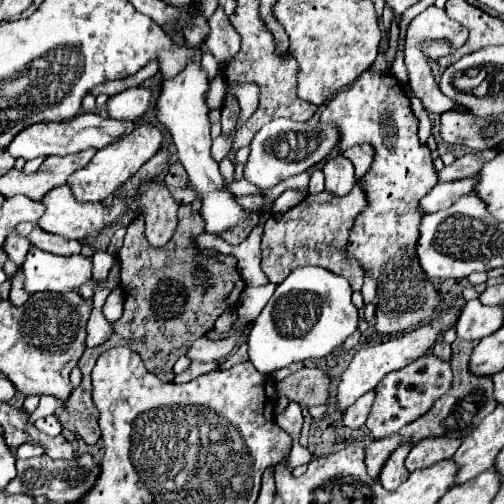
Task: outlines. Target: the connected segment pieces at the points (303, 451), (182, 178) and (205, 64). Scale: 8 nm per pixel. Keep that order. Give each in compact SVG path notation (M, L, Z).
M295 442L294 445L292 445L292 451L290 451L290 465L292 465L292 467L306 465L312 457L314 457L314 455L312 455L306 447L302 447L298 442Z
M174 161L170 165L168 175L164 177L164 183L166 183L168 191L172 193L172 197L180 205L190 205L194 201L194 193L192 191L184 191L184 187L186 187L186 171L182 169L182 165L178 161Z
M204 50L202 53L201 66L207 73L208 79L212 79L219 69L218 61L216 61L213 55L207 50Z

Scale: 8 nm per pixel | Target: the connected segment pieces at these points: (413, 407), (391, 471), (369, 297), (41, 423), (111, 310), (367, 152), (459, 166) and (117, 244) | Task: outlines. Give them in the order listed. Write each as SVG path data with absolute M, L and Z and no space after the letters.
M426 353L424 357L406 365L404 369L386 375L376 387L376 401L366 421L366 427L370 429L372 437L382 439L386 435L392 435L394 431L400 431L414 419L422 417L450 389L450 383L452 383L450 365L438 359L434 353Z
M400 445L398 451L394 451L394 455L390 455L390 459L386 461L386 467L382 467L382 475L380 475L380 483L384 489L398 489L398 485L402 481L408 479L408 471L404 467L404 459L410 451L410 445Z
M364 277L364 285L362 285L362 295L364 295L364 303L372 303L374 297L376 297L376 283L374 283L374 277Z
M50 415L46 419L38 419L38 421L34 421L34 425L38 427L38 431L42 431L46 435L52 435L52 437L62 431L62 425L60 425L60 421L54 415Z
M114 289L110 295L108 295L108 299L106 299L106 303L104 303L104 307L102 307L102 313L104 313L104 317L110 321L110 323L114 323L114 321L118 321L120 317L122 317L123 313L123 304L124 297L121 289Z
M356 145L356 147L350 147L344 151L344 155L354 163L354 169L356 169L356 177L364 177L368 171L370 171L370 165L374 161L374 147L372 145Z
M494 149L462 155L452 165L444 165L438 171L438 181L458 181L458 179L472 177L474 173L478 173L484 167L484 163L488 163L490 159L494 159L494 155L496 155Z
M120 225L120 227L116 229L116 233L114 233L114 237L110 239L110 245L108 245L108 253L110 253L110 255L116 255L116 253L120 251L124 235L126 235L126 225Z

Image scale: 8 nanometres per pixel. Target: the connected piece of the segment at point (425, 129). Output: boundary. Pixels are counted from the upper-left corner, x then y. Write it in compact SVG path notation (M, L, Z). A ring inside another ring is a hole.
M406 84L404 89L408 91L408 98L410 99L412 110L419 120L418 138L422 144L425 144L431 135L431 121L427 112L423 109L420 100L414 95L410 85Z

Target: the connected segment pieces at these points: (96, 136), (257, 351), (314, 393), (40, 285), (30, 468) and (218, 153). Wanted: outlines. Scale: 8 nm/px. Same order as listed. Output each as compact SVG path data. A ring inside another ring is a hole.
M80 113L66 123L34 123L34 127L26 127L26 131L20 131L6 149L12 157L24 157L24 159L36 159L36 157L46 157L46 155L64 157L64 155L78 153L88 147L102 149L114 139L118 139L120 135L130 133L132 127L134 127L132 121L114 121L114 119L102 119L96 113Z
M300 267L292 271L274 291L262 313L252 323L252 331L248 337L250 347L250 363L262 375L272 375L276 369L288 367L296 361L320 359L338 349L356 329L360 321L360 311L352 303L352 287L340 275L334 275L322 267Z
M304 367L298 373L288 375L284 381L276 383L278 395L286 395L290 401L298 401L304 405L322 405L330 397L332 377L328 377L322 369Z
M30 249L26 263L22 265L26 277L26 291L56 291L68 293L78 291L80 285L90 281L92 277L92 257L84 257L82 253L62 257L54 253L46 253L40 249Z
M40 455L34 459L18 459L16 461L16 477L4 487L6 495L16 495L24 493L30 497L44 495L54 503L74 503L78 501L96 481L100 469L98 463L90 455L82 455L72 461L62 461L62 459L50 459L48 455ZM44 483L48 483L54 491L44 491Z
M230 131L230 135L220 135L218 139L214 139L214 143L212 143L212 157L216 161L220 161L230 151L230 143L232 141L234 141L234 131Z

